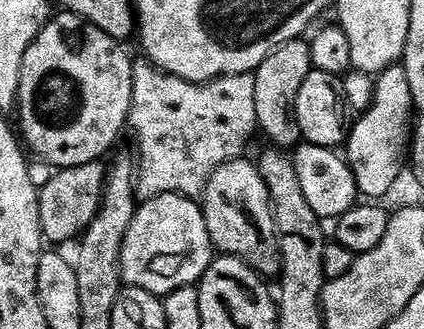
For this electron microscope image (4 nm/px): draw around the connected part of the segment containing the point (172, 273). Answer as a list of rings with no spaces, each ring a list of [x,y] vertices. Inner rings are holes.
[[[176,192],[158,194],[135,205],[121,242],[120,279],[127,287],[141,288],[163,298],[182,286],[195,285],[213,255],[203,207]]]

